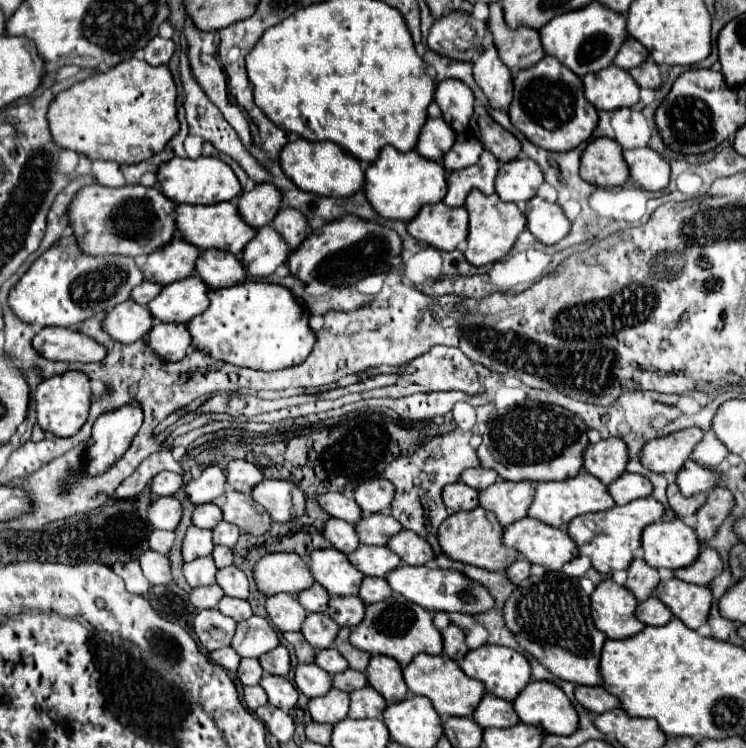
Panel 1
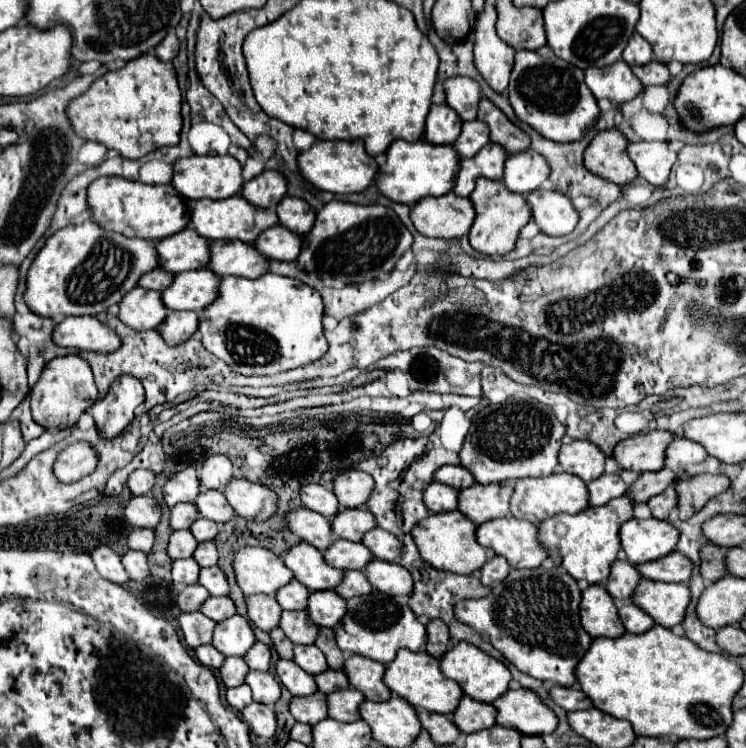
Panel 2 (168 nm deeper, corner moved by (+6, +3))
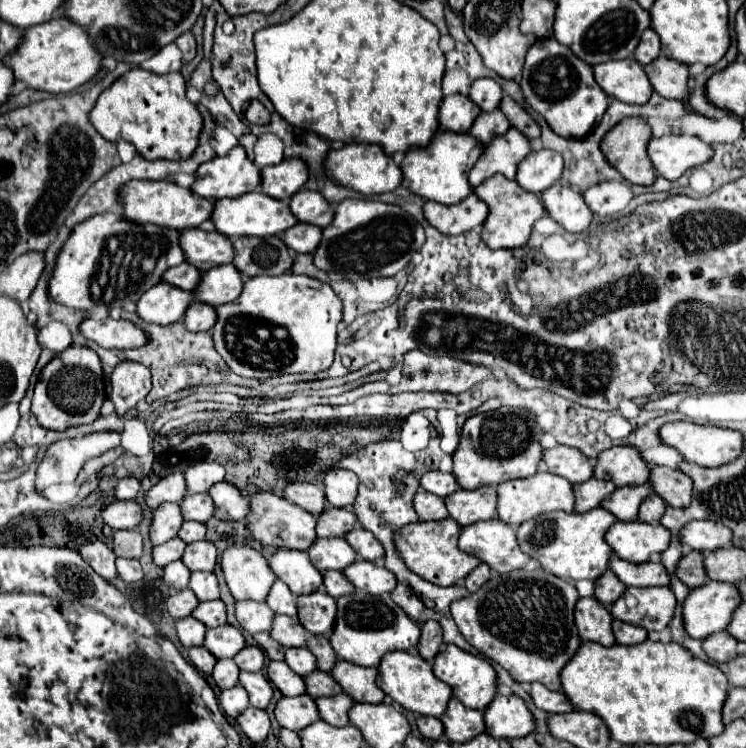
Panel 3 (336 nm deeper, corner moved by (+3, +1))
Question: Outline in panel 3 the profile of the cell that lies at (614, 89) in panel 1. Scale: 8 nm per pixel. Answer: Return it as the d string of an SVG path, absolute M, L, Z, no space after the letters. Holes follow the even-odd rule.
M631 57L617 63L599 63L593 67L595 81L601 85L601 89L623 103L645 103L653 89L651 83L643 71L643 67Z

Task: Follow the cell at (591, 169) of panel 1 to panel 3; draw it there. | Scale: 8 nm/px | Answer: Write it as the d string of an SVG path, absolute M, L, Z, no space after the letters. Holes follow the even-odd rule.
M623 119L601 141L601 153L629 183L651 185L655 181L653 165L645 155L645 143L651 129L645 119Z

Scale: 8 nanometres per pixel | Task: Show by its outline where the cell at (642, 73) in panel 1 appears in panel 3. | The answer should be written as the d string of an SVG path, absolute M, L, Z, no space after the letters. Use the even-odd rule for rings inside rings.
M659 55L653 63L645 65L645 73L649 77L649 83L661 97L683 99L687 95L687 65Z

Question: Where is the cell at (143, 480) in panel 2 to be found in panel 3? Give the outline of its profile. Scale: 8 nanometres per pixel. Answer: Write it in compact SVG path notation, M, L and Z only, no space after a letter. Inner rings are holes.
M125 477L125 479L121 479L117 483L115 495L117 495L117 499L135 499L137 493L139 493L139 489L141 489L141 481L139 479Z

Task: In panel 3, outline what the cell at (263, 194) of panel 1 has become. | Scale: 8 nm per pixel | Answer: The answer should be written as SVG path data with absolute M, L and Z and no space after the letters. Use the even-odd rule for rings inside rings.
M283 159L279 165L261 171L261 191L273 199L289 201L307 179L307 167L301 159Z

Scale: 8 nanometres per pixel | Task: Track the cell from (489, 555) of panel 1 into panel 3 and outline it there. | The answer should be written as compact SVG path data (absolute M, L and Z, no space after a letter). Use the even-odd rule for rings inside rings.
M453 517L441 519L441 521L417 521L413 525L405 525L401 527L401 531L397 531L397 551L403 557L405 565L421 575L423 579L447 587L447 585L455 585L457 581L465 579L481 561L475 555L469 555L465 551L459 551L457 541L461 535L461 527Z

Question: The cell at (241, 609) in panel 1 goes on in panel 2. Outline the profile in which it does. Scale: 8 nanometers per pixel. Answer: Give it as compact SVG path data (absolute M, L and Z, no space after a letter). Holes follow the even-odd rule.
M208 597L208 599L202 603L200 611L202 611L206 617L214 619L214 621L224 621L224 619L228 619L228 617L232 617L232 615L236 613L234 603L232 603L230 597Z

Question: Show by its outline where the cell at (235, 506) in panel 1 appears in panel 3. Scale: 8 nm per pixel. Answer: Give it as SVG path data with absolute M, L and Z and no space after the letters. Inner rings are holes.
M209 493L201 495L187 495L181 501L181 511L185 519L193 519L199 523L207 523L215 515L215 505Z

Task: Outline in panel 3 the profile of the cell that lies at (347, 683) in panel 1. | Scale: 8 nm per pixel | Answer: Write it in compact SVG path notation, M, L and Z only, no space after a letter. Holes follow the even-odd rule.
M313 671L311 675L305 677L305 683L307 683L307 695L311 695L313 699L337 695L343 691L341 685L329 673L323 671Z

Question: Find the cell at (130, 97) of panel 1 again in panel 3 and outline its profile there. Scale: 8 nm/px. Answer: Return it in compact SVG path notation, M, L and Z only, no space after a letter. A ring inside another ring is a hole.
M141 67L127 71L99 95L95 107L89 113L89 121L103 139L111 143L127 141L135 145L143 159L149 161L179 161L191 157L203 125L197 107L185 97L185 79L181 73L157 75Z

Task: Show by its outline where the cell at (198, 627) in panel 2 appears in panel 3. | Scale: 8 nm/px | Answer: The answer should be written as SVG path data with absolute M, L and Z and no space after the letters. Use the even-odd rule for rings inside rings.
M183 617L175 625L177 625L177 635L179 635L179 641L181 641L183 647L189 649L189 647L203 645L205 633L207 633L205 623L201 623L195 617Z

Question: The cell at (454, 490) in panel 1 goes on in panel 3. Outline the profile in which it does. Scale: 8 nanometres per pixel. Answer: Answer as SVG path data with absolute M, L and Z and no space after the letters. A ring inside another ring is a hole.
M425 489L417 491L413 505L419 515L419 521L439 521L439 519L449 517L447 507L445 507L445 499L437 497Z

